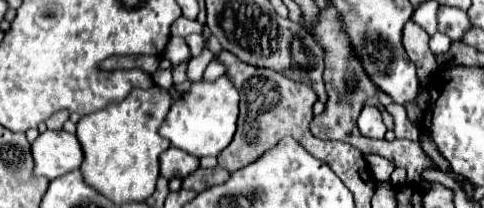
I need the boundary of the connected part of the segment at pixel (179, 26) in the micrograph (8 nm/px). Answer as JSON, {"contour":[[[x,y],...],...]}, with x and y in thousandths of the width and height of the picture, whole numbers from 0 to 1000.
{"contour":[[[372,77],[360,115],[351,130],[351,159],[355,173],[384,178],[397,159],[417,159],[419,115],[413,115],[407,96],[388,96],[380,77]]]}

